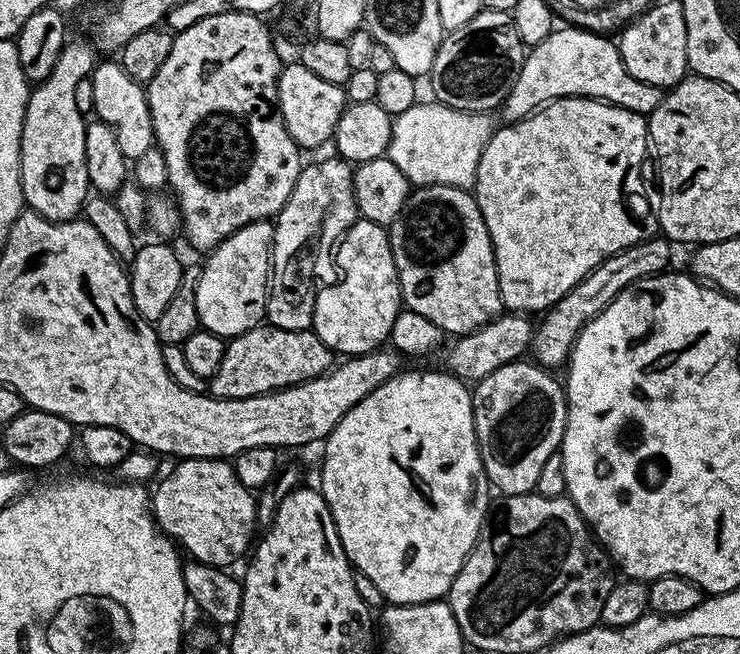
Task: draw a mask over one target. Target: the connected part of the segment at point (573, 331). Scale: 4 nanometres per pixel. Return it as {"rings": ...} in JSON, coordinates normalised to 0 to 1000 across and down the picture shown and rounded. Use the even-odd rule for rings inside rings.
{"rings":[[[888,358],[865,373],[851,376],[824,394],[819,394],[795,420],[791,428],[781,431],[776,443],[770,443],[747,471],[734,479],[731,495],[723,497],[716,544],[730,561],[751,566],[751,561],[766,558],[768,546],[773,543],[773,531],[778,528],[781,511],[803,485],[814,476],[846,437],[870,428],[876,422],[889,422],[893,416],[904,414],[908,398],[909,375],[896,359]]]}

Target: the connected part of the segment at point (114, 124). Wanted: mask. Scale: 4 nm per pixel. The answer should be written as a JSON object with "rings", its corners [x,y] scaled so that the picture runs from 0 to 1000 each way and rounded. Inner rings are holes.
{"rings":[[[159,95],[151,98],[131,96],[124,106],[123,125],[127,131],[127,162],[124,171],[128,182],[143,187],[159,211],[159,223],[174,248],[192,240],[197,229],[208,225],[211,206],[203,180],[203,162],[196,130],[181,125],[170,107]]]}

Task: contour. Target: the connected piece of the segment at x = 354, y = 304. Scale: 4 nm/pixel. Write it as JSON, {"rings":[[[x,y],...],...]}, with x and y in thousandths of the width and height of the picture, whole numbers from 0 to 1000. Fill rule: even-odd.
{"rings":[[[482,333],[454,375],[451,404],[465,424],[455,434],[439,433],[427,448],[420,506],[426,508],[432,521],[450,540],[466,538],[464,543],[470,547],[507,538],[523,521],[527,498],[532,498],[532,486],[538,486],[543,476],[538,413],[532,407],[532,388],[527,382],[523,347]]]}

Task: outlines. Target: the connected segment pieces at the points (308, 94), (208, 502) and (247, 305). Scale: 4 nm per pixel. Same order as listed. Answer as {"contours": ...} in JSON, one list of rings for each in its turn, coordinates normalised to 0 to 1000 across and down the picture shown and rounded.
{"contours":[[[[395,95],[380,102],[373,136],[376,138],[373,162],[378,167],[378,179],[384,182],[386,199],[392,199],[392,211],[397,211],[405,228],[432,226],[450,213],[458,177],[468,164],[468,141],[461,130],[441,125],[436,119],[430,119],[430,113],[414,107],[414,101]]],[[[243,703],[239,711],[204,754],[211,806],[250,846],[254,843],[258,855],[307,870],[342,836],[349,803],[347,760],[342,748],[322,737],[318,714],[308,703]]],[[[368,336],[336,339],[280,387],[277,398],[281,399],[274,399],[265,445],[268,486],[274,506],[312,517],[351,500],[362,476],[369,364]]]]}

